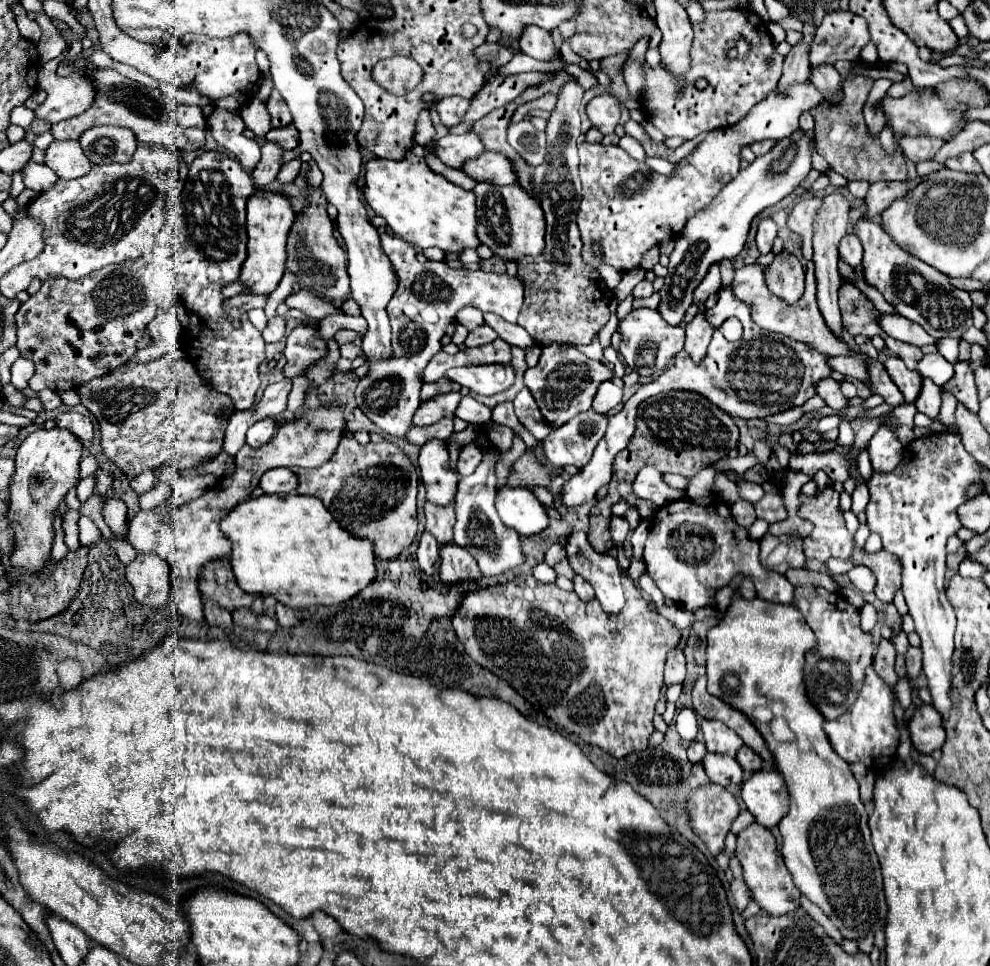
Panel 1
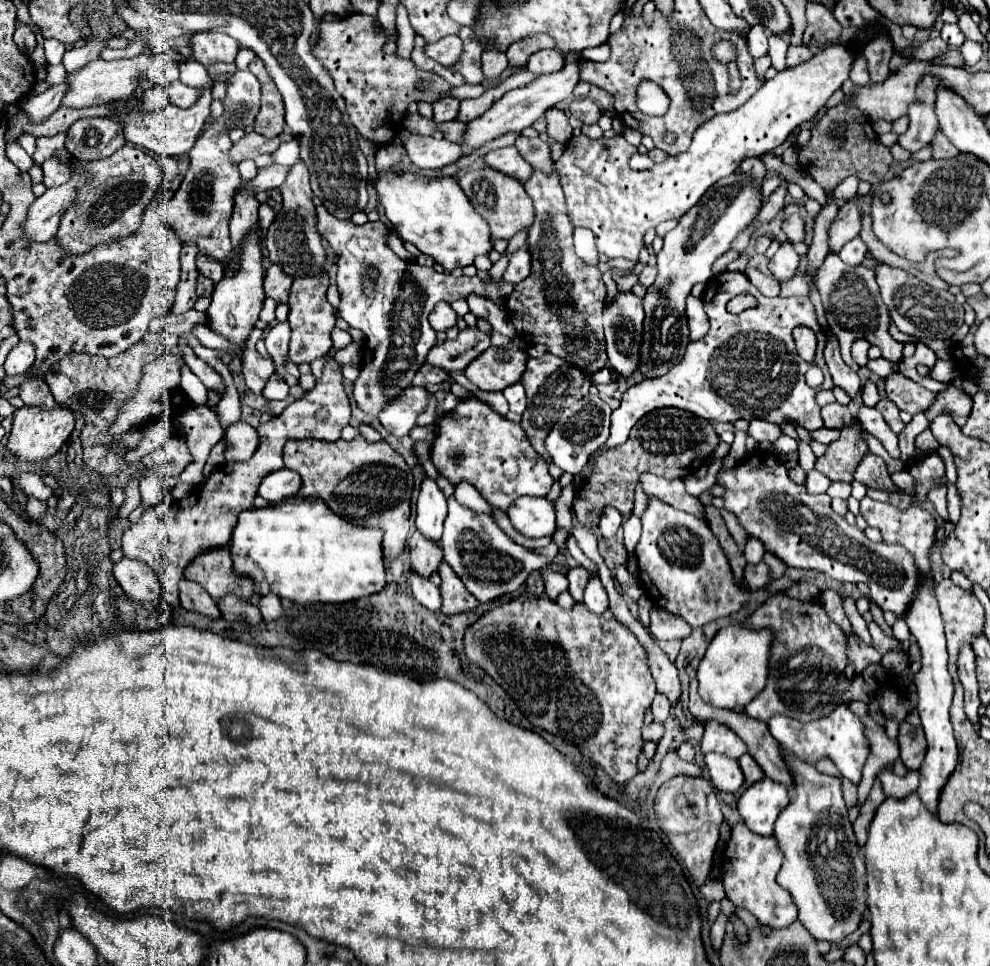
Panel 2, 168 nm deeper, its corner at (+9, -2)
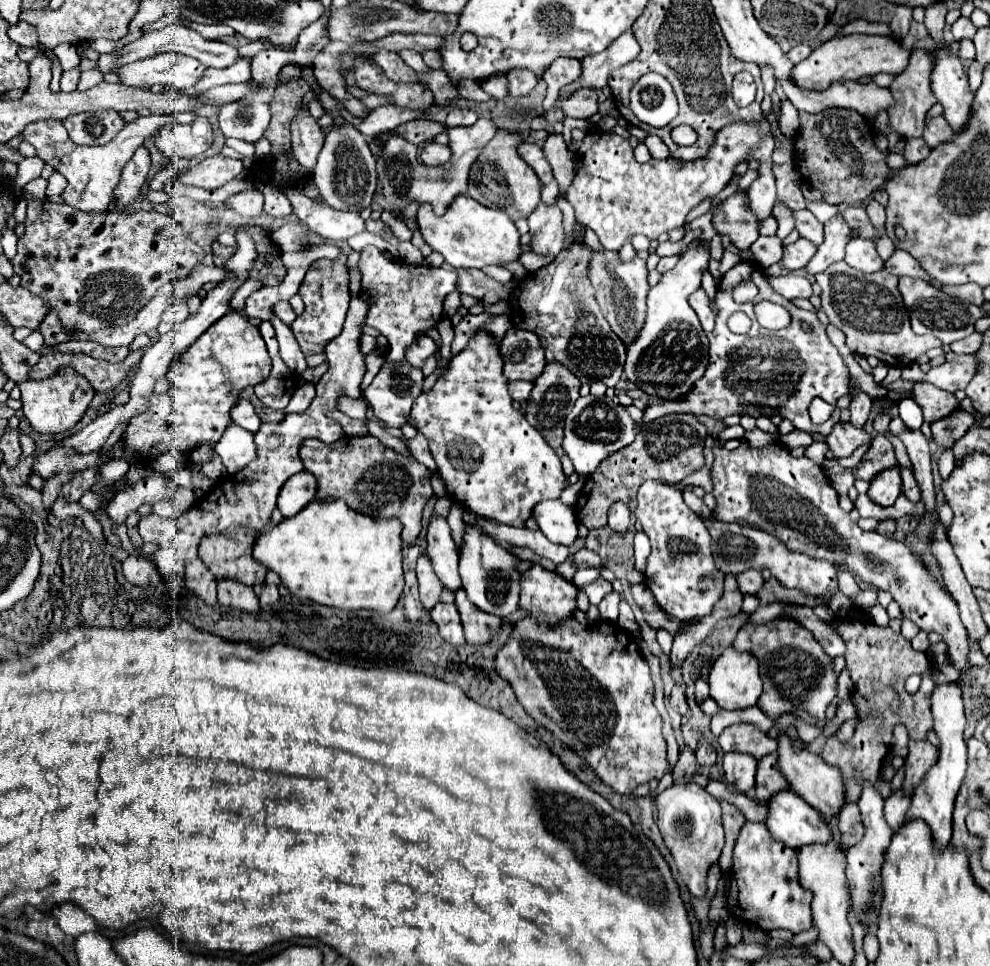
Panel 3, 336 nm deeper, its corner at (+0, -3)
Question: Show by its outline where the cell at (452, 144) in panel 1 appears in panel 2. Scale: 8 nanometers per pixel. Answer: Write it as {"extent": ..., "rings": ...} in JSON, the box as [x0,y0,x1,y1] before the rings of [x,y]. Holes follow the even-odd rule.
{"extent":[404,134,462,170],"rings":[[[412,134],[404,144],[408,158],[422,170],[440,170],[462,158],[462,148],[448,140]]]}

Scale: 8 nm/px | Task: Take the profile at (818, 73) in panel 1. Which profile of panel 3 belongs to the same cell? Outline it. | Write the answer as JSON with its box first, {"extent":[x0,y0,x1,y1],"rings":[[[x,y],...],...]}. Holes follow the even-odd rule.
{"extent":[787,45,811,63],"rings":[[[795,45],[795,47],[791,47],[791,49],[787,51],[787,57],[789,57],[793,63],[799,63],[799,61],[807,59],[809,53],[811,53],[811,47],[809,47],[809,45]]]}

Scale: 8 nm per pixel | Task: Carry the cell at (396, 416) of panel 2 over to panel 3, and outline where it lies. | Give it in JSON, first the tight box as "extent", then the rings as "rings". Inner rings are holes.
{"extent":[363,363,423,429],"rings":[[[383,363],[379,373],[375,375],[373,383],[363,391],[363,395],[365,395],[367,403],[371,405],[371,409],[375,411],[375,417],[379,421],[383,421],[387,427],[399,429],[409,419],[411,405],[419,397],[421,391],[423,391],[421,369],[415,369],[409,363]]]}

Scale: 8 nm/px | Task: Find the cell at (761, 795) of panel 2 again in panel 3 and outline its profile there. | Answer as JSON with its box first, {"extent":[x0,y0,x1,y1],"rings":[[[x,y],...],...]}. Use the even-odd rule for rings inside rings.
{"extent":[767,791,831,849],"rings":[[[781,791],[767,803],[767,827],[771,835],[791,849],[805,845],[825,845],[831,841],[831,829],[815,807],[807,805],[793,791]]]}

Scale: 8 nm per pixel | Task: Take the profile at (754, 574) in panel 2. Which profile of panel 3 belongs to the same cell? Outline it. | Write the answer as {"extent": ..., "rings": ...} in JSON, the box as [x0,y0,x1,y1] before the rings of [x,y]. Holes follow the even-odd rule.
{"extent":[737,571,763,595],"rings":[[[743,571],[737,575],[737,587],[743,595],[755,595],[763,587],[763,577],[759,571]]]}

